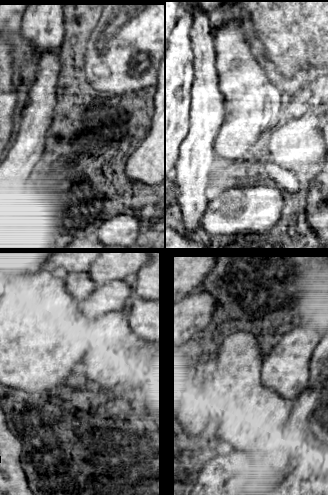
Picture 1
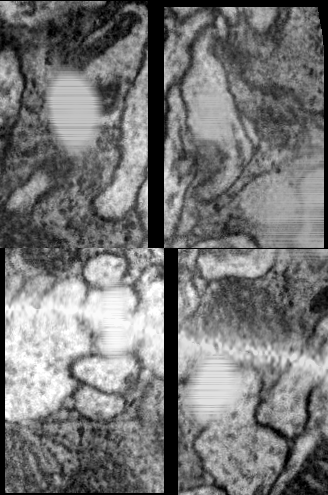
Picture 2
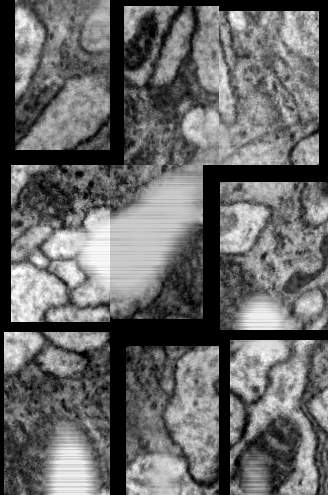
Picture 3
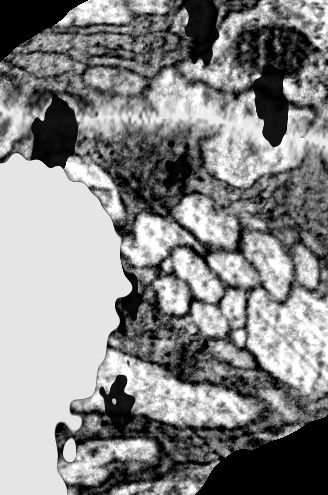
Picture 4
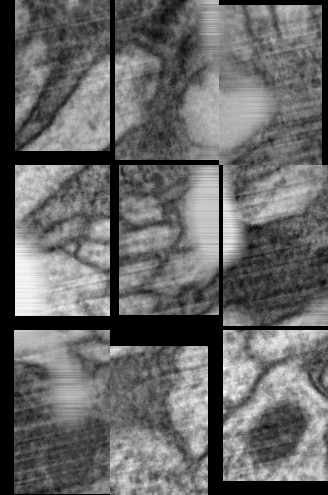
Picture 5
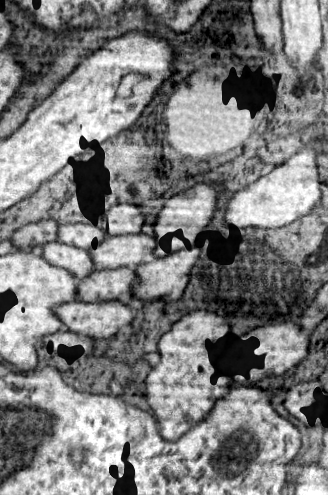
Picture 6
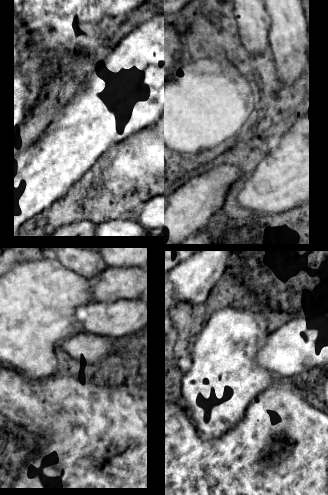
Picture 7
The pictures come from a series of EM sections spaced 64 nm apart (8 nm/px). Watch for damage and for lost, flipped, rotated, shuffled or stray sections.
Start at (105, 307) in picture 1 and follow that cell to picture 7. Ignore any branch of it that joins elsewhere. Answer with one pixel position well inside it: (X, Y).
(119, 284)

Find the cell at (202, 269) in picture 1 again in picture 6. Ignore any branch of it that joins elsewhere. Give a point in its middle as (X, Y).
(184, 218)

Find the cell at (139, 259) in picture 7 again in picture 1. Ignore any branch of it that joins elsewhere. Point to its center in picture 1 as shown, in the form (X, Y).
(114, 263)

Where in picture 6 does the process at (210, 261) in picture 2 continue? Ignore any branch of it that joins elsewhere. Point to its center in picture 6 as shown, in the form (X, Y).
(292, 190)

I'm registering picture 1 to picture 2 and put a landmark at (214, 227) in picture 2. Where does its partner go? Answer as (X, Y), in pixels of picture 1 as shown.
(246, 172)

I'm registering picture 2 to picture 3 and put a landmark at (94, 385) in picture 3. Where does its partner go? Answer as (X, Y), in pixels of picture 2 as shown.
(134, 425)

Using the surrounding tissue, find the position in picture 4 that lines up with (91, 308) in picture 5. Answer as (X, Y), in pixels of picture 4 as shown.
(282, 286)

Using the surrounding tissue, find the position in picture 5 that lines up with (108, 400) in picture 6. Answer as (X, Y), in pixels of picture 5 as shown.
(132, 421)

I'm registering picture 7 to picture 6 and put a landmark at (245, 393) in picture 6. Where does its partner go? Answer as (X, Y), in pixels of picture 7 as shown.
(279, 389)

